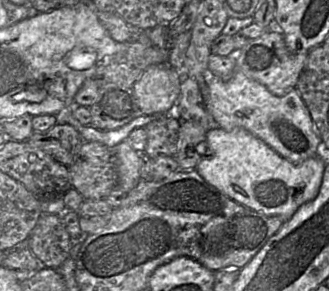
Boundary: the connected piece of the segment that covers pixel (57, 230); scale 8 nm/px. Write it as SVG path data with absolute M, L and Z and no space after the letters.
M43 214L30 235L29 248L41 265L58 269L70 255L73 240L62 222L62 216Z

